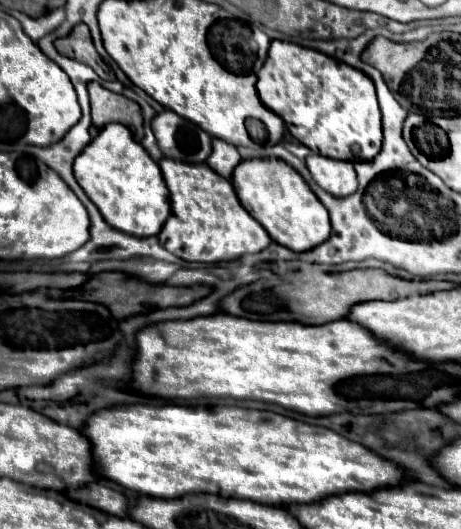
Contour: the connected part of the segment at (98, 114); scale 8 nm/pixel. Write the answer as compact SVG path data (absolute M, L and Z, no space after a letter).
M89 82L91 118L95 128L103 128L111 122L121 122L131 130L137 142L143 138L143 118L137 102L103 88L99 82Z

